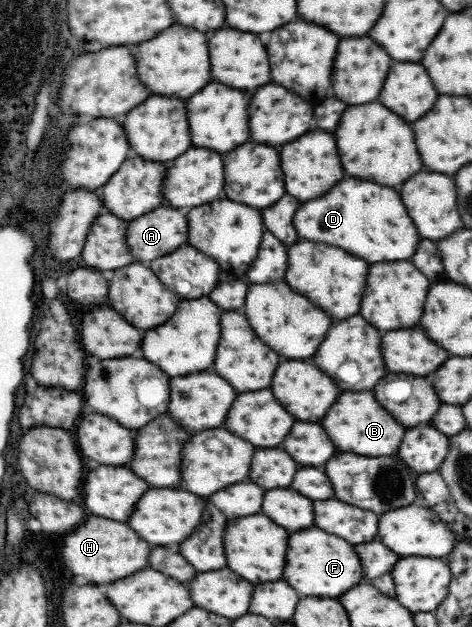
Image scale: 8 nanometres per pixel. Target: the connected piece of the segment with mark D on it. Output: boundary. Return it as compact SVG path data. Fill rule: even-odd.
M343 179L327 195L319 199L311 199L307 203L300 203L301 207L293 215L293 226L301 240L327 243L345 249L359 259L369 263L377 261L399 261L409 259L415 253L415 245L419 245L419 233L411 223L407 209L397 191L391 187L381 187L369 181L359 179ZM363 213L363 215L361 215ZM361 221L371 221L363 223ZM379 221L381 223L379 223Z

